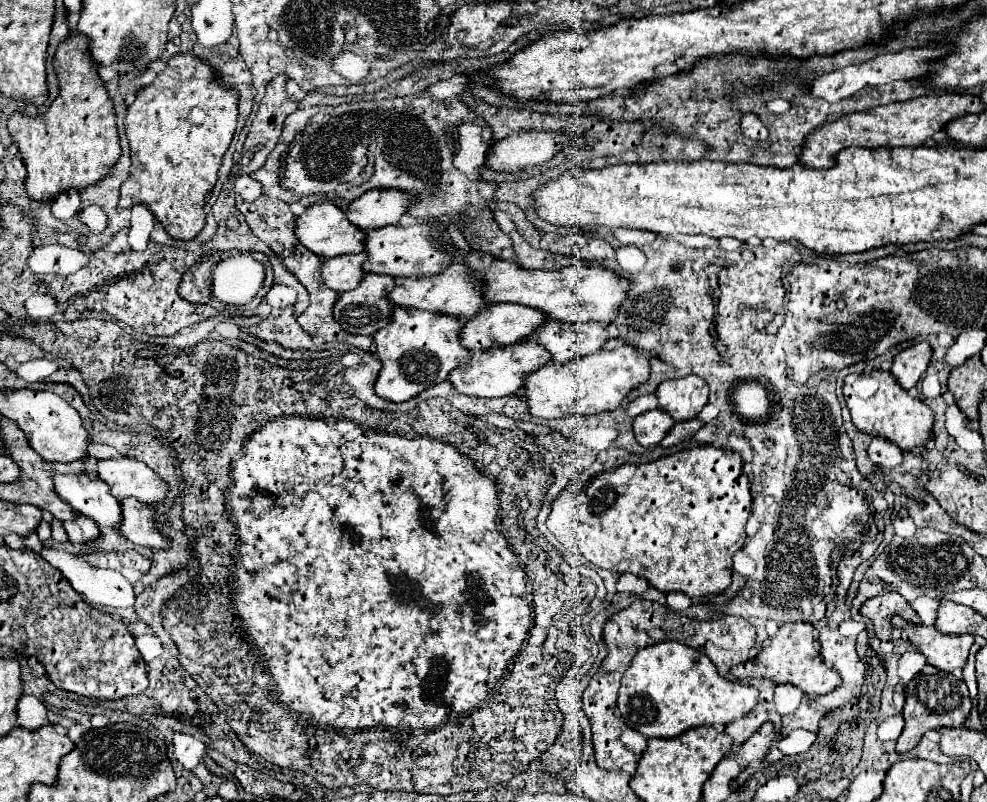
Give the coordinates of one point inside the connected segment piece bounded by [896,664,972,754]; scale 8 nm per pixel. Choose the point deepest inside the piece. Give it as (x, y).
(934, 698)

